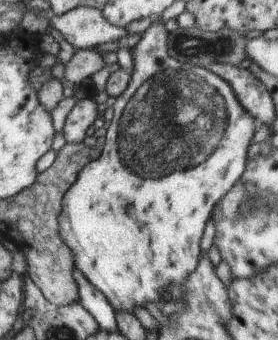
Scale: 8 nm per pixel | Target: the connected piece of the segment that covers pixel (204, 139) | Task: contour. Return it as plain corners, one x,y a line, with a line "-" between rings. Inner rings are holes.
159,17
155,18
146,32
138,36
131,52
132,58
135,59
134,71
131,74
127,89
112,106
114,116
107,122
106,145
104,145
100,157
88,164
79,174
79,179
74,187
63,198
60,213
58,213
58,219
56,219
58,237
64,241
64,245
74,255
76,269
85,276
91,285
101,291
105,297
108,297
108,302
112,305
114,311
134,313
134,307
145,307
146,303
161,305
162,294
168,292
168,286
171,283
182,286
184,281
195,272
198,253
200,253
200,237
202,237
202,231
206,227
206,221
210,219
212,209
218,205
218,201
227,196
228,191
246,172
246,149
248,149
248,145
254,137
254,117
247,112
247,109
244,109
243,105
240,105
239,99
228,82
224,81
222,77
218,77
216,73
212,73
210,69
204,68
204,65
188,65
188,63
171,57
167,47
169,33
166,31
164,24
165,22
161,21
-
188,97
202,97
202,103
188,103
-
166,111
176,111
174,121
164,119
-
130,171
164,171
164,173
140,173
140,177
150,177
150,179
158,179
158,177
164,177
164,175
170,175
170,173
172,173
172,177
164,177
164,181
148,181
148,179
140,179
136,173
130,173

